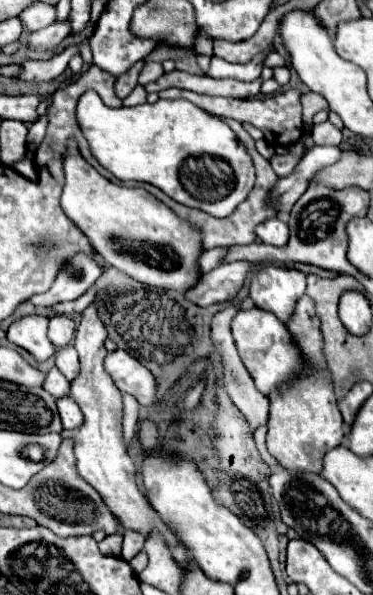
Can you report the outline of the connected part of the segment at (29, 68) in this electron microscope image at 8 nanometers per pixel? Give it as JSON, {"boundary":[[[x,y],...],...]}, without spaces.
{"boundary":[[[73,45],[73,47],[63,49],[57,57],[53,57],[53,61],[25,61],[25,63],[21,63],[21,71],[19,71],[17,79],[37,81],[37,83],[51,81],[65,71],[69,59],[77,53],[79,53],[79,45]]]}

